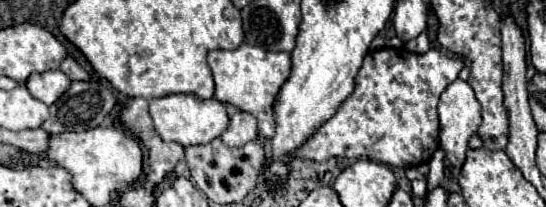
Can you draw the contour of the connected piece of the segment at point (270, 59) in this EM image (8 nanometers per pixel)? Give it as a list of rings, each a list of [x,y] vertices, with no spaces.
[[[239,45],[233,51],[209,51],[207,63],[211,67],[215,79],[215,99],[223,103],[231,103],[241,111],[251,113],[259,123],[259,133],[271,139],[275,133],[275,119],[273,119],[273,103],[277,91],[287,81],[291,73],[291,55],[289,53],[273,53],[253,45]]]

